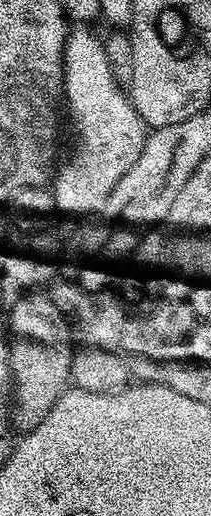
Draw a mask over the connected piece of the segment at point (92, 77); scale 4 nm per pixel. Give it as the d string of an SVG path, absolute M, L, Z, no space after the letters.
M71 30L67 34L62 74L64 103L67 108L70 106L78 144L74 147L74 156L57 168L52 179L52 194L59 212L86 217L102 206L108 193L116 187L116 181L120 181L136 157L140 157L148 128L130 103L129 94L112 77L105 42L92 32Z

